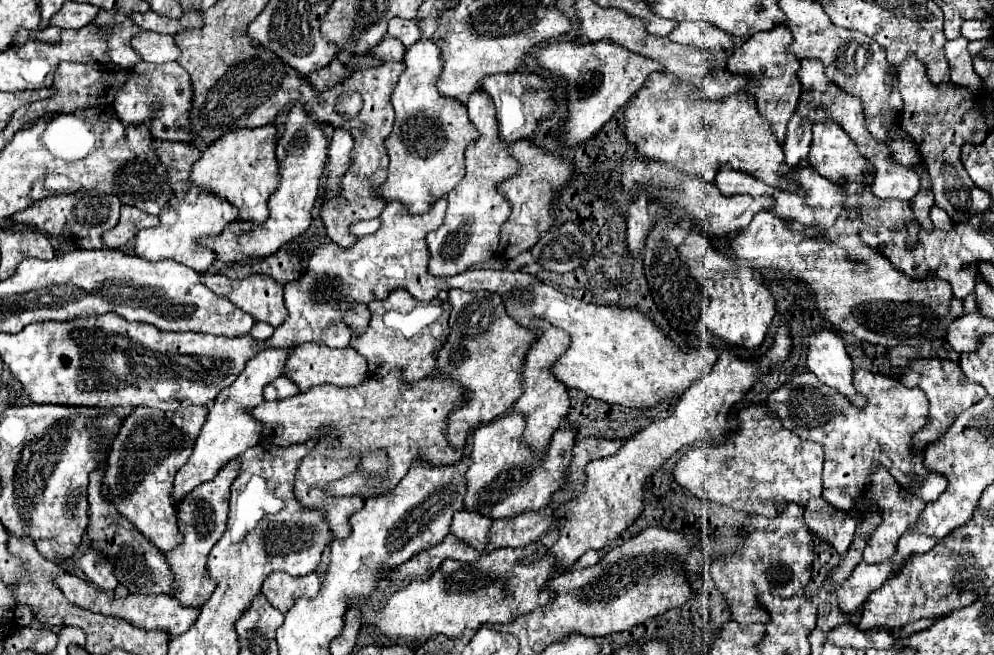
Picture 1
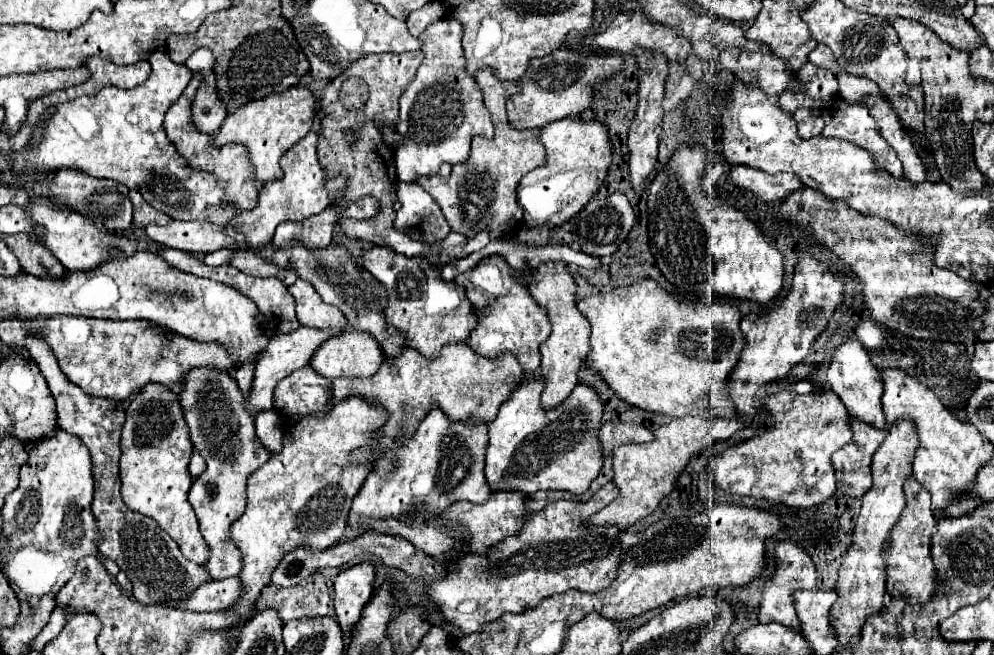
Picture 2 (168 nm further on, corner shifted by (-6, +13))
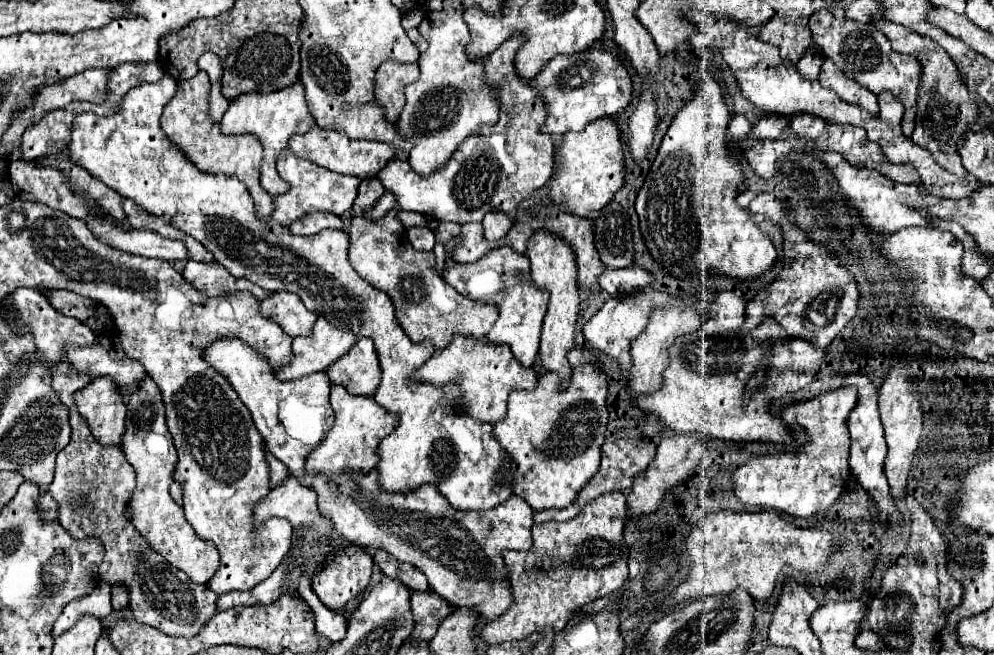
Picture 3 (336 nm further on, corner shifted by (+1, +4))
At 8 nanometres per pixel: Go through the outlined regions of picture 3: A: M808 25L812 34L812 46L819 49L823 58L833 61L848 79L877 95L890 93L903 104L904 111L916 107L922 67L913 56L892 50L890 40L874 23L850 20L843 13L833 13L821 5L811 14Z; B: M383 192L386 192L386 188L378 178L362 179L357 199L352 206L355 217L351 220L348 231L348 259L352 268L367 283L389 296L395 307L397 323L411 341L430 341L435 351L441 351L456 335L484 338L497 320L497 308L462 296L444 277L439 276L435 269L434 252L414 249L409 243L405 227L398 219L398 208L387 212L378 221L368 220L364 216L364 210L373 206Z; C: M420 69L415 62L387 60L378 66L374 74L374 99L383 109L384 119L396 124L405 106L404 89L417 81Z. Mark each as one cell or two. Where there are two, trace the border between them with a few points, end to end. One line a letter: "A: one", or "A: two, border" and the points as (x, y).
A: one
B: one
C: one

